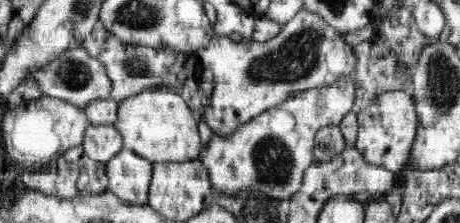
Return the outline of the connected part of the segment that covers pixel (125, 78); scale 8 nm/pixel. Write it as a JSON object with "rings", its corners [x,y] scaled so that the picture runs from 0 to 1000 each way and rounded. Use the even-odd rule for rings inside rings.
{"rings":[[[250,157],[237,161],[220,206],[224,215],[211,242],[209,265],[224,283],[235,354],[241,363],[241,435],[246,448],[259,462],[317,404],[372,399],[402,444],[402,457],[420,498],[420,520],[426,529],[433,520],[439,475],[426,368],[437,350],[441,296],[426,238],[287,202],[270,193]]]}

